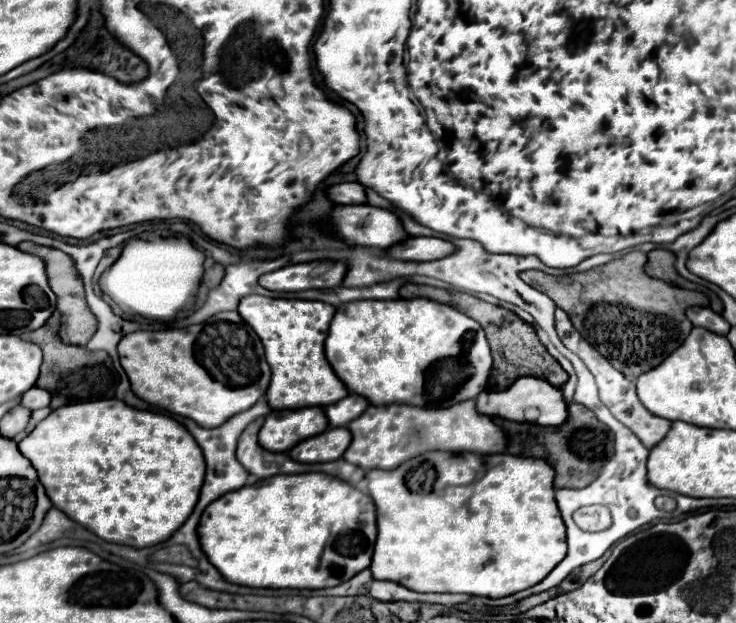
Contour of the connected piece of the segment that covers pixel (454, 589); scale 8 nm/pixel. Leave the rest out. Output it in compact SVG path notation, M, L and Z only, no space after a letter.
M426 451L392 471L384 471L384 469L366 471L368 491L376 505L376 515L378 515L378 539L376 539L374 557L370 565L372 575L382 581L394 581L418 593L468 593L468 595L482 595L492 599L506 597L540 583L548 575L548 571L552 571L552 567L556 567L556 563L566 555L566 527L554 499L554 491L556 491L554 477L556 477L554 469L544 459L516 457L510 453L476 455L476 453Z

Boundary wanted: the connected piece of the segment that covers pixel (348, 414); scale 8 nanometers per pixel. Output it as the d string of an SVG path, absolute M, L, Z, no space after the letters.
M348 395L342 401L328 405L324 411L330 427L346 427L352 419L362 415L366 407L368 407L366 399L360 399L360 395Z

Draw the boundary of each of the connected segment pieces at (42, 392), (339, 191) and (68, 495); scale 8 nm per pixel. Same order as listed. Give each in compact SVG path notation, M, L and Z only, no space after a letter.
M32 387L32 389L28 389L28 391L22 395L20 405L22 405L22 407L28 407L30 411L40 409L40 407L48 407L48 405L50 405L50 393L48 393L46 389Z
M340 183L340 185L334 185L330 191L328 191L330 199L334 203L340 203L340 205L360 205L360 203L366 203L366 191L360 183Z
M118 399L64 405L42 419L18 447L36 467L38 479L56 509L104 541L136 549L166 541L188 519L206 473L202 449L184 425L166 415L134 409Z

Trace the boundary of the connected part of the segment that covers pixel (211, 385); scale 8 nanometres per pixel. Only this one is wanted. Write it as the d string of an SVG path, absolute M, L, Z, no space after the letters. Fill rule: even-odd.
M222 311L212 315L200 325L188 329L164 329L164 331L134 331L118 343L120 365L126 371L132 391L146 403L154 403L170 413L190 417L202 427L220 427L232 415L250 409L258 399L266 395L270 383L270 367L264 357L264 347L258 335L236 311Z

